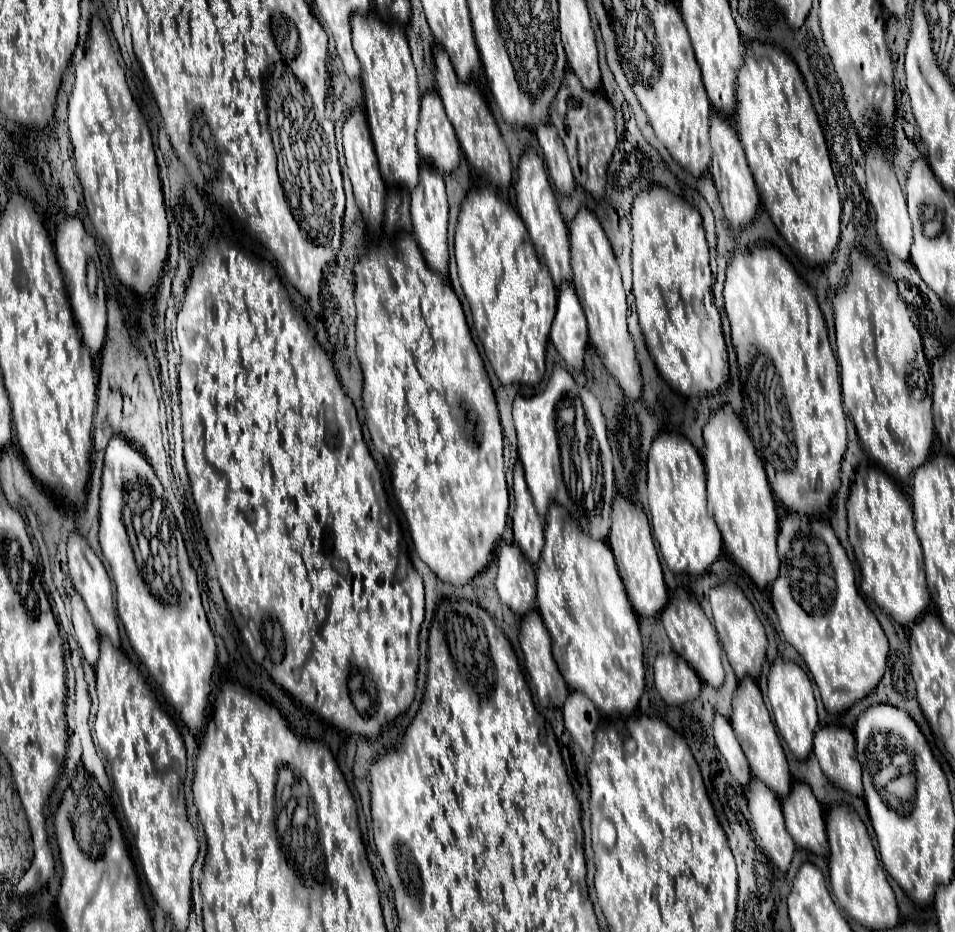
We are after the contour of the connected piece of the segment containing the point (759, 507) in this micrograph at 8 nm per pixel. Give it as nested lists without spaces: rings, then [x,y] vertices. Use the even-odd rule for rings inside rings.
[[[730,406],[716,410],[704,426],[704,464],[708,478],[708,514],[716,520],[722,542],[732,560],[752,578],[758,588],[768,588],[778,578],[780,558],[776,550],[778,512],[754,444]]]

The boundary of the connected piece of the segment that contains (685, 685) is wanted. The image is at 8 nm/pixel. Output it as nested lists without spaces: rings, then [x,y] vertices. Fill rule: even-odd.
[[[660,654],[654,662],[656,692],[668,706],[682,706],[698,698],[702,682],[678,654]]]

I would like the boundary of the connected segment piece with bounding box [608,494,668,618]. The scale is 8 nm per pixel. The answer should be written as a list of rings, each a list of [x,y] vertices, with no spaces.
[[[620,494],[614,498],[612,506],[612,530],[608,536],[608,544],[614,554],[620,578],[624,582],[634,612],[644,618],[658,616],[660,610],[668,604],[668,590],[664,584],[658,552],[652,540],[648,516],[640,506],[630,506],[630,502],[626,502],[626,498],[622,498]]]

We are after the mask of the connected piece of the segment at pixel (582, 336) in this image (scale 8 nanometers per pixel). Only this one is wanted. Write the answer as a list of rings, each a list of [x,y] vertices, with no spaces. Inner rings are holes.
[[[570,282],[558,290],[558,310],[550,328],[550,342],[572,370],[582,370],[588,346],[588,328]]]

